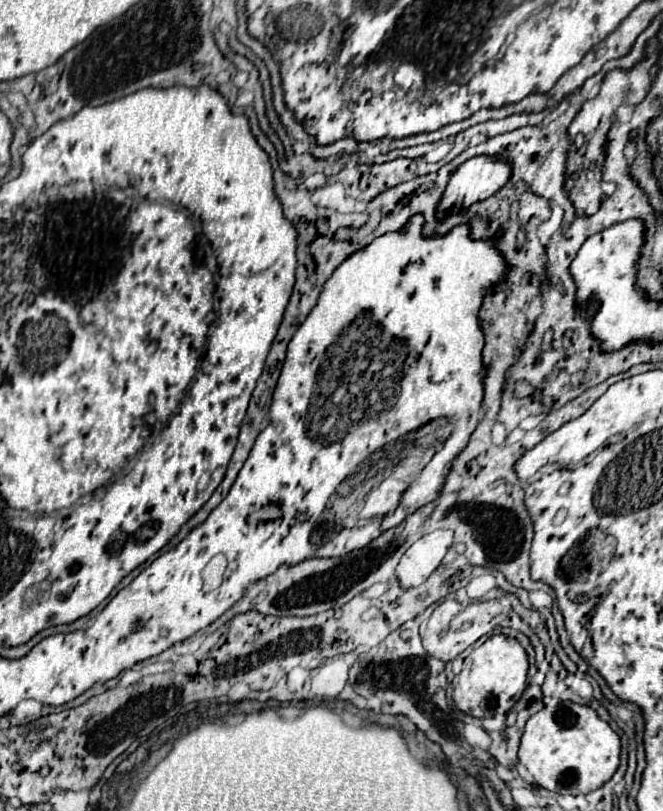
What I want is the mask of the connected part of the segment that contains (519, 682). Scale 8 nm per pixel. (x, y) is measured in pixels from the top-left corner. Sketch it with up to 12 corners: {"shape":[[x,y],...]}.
{"shape":[[490,636],[470,656],[454,706],[506,714],[526,688],[518,640]]}

